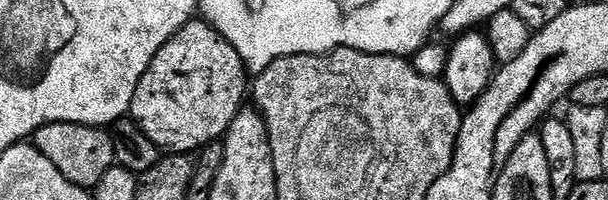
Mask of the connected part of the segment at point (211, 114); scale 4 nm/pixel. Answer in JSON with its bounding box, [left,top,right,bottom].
[129,20,248,155]

